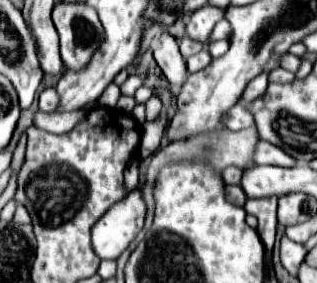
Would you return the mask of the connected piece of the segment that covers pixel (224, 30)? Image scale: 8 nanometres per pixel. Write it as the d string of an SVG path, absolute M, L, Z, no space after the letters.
M221 19L215 29L213 29L213 35L211 35L211 41L217 41L222 39L228 39L231 34L231 25L227 19Z

